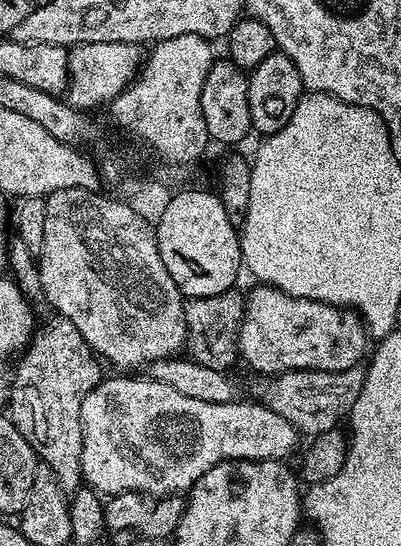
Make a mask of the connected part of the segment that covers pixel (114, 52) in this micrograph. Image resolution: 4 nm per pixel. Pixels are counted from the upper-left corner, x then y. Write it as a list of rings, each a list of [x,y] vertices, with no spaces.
[[[92,42],[75,44],[69,49],[70,79],[64,93],[67,104],[83,110],[94,110],[97,104],[109,105],[129,84],[133,83],[144,63],[141,44],[128,42]]]

